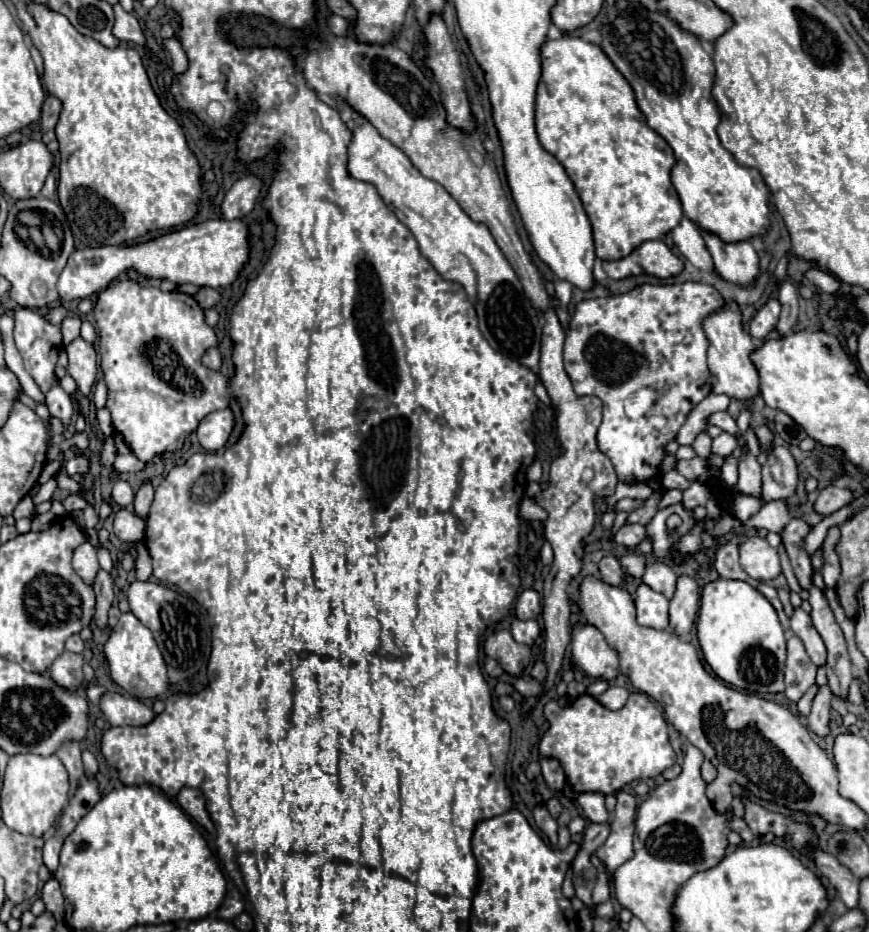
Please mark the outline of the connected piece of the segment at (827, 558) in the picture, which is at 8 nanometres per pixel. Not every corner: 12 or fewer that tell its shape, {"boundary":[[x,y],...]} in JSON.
{"boundary":[[831,526],[823,542],[821,576],[833,588],[841,574],[839,526]]}

